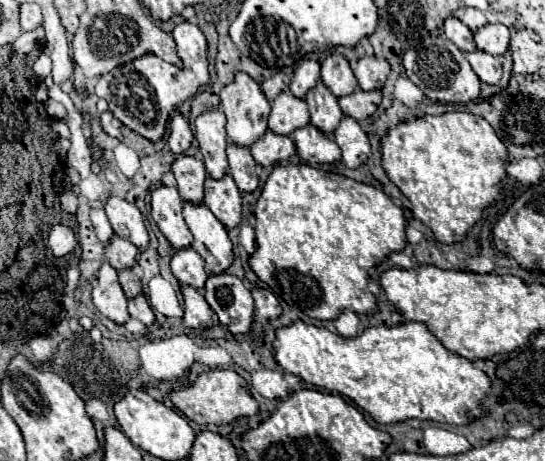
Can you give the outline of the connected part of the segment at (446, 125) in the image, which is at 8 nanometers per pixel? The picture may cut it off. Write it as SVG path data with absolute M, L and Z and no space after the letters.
M445 112L441 116L431 116L431 114L425 114L425 116L419 116L415 120L409 120L409 122L401 122L397 124L395 128L391 128L383 138L381 138L381 156L383 156L383 168L389 176L389 180L411 200L413 204L413 216L417 220L421 220L425 226L429 226L435 234L435 238L443 244L455 244L455 242L461 242L467 234L467 230L481 218L481 212L483 208L487 208L497 196L499 196L499 184L501 180L507 176L505 174L505 164L507 164L507 148L503 146L503 142L499 140L499 136L493 132L493 128L489 126L489 122L481 116L475 116L471 112Z

